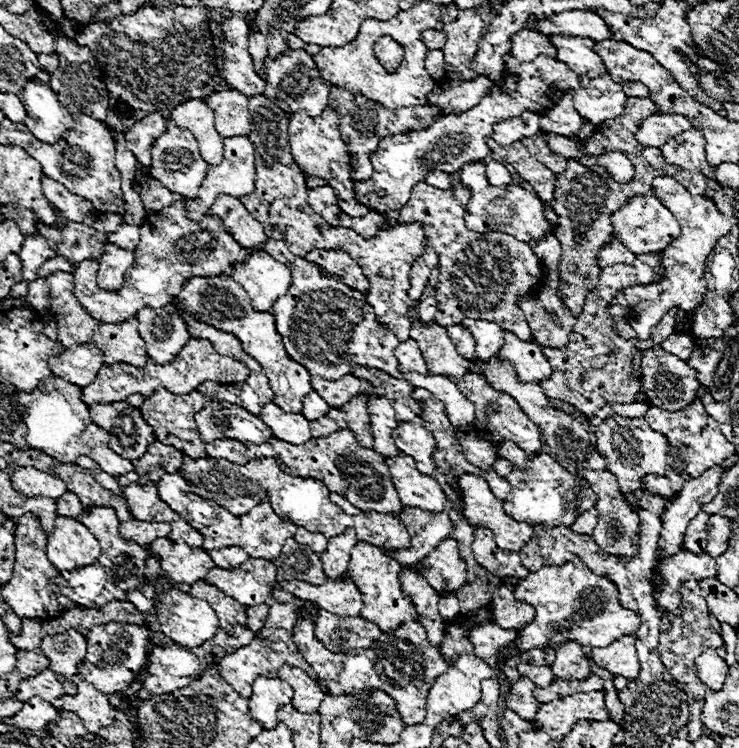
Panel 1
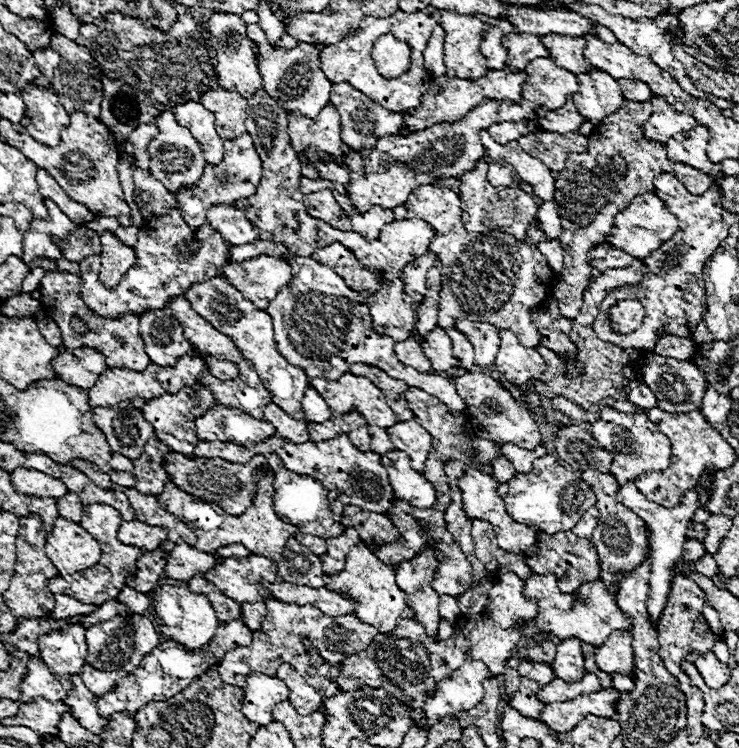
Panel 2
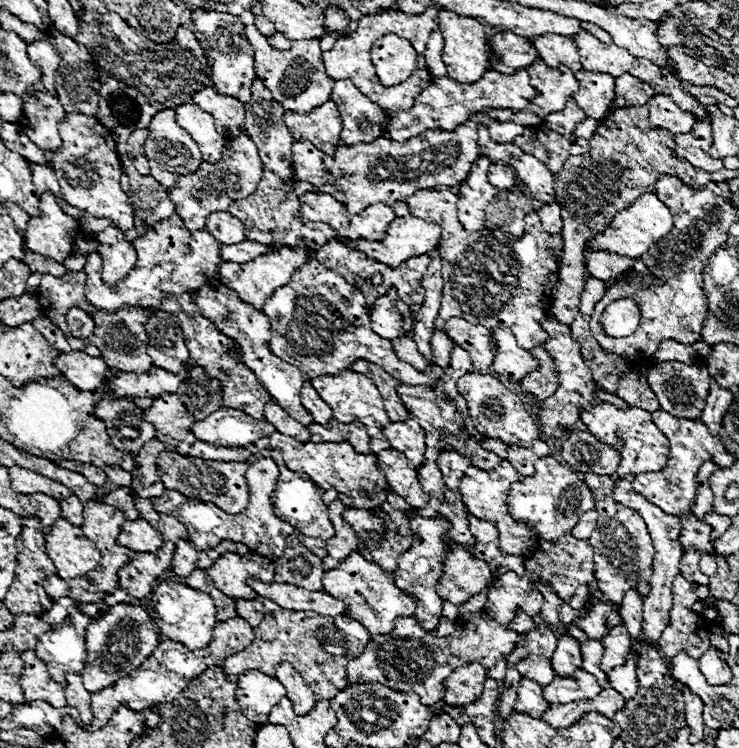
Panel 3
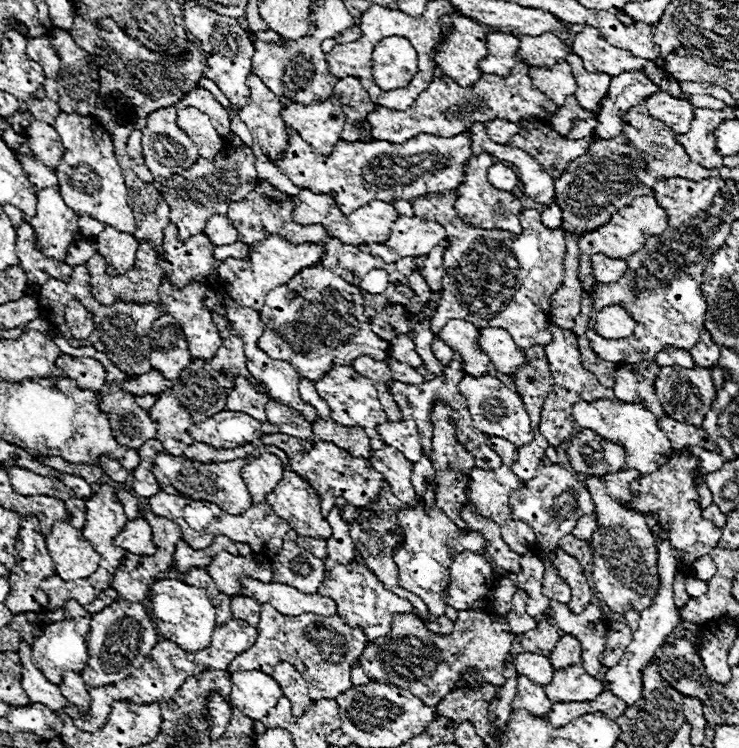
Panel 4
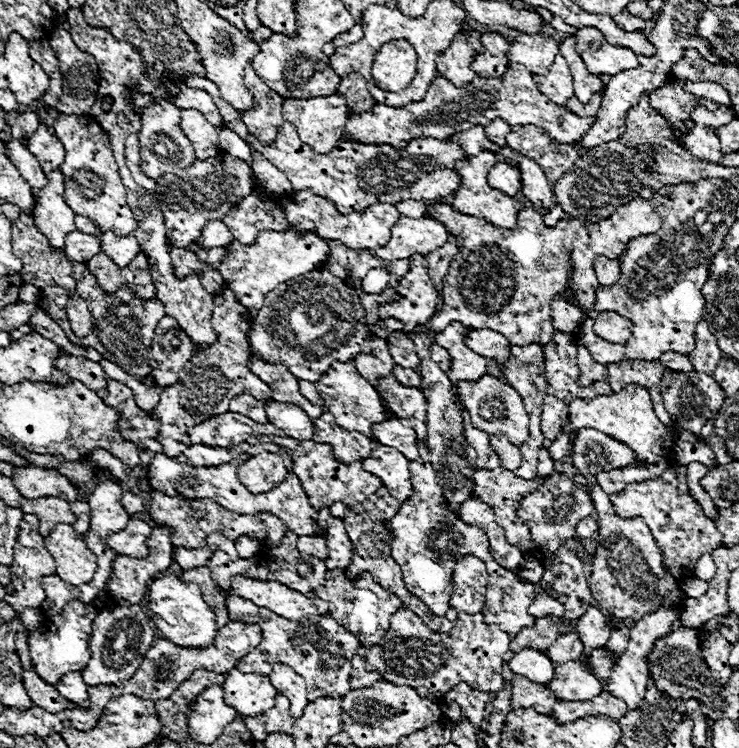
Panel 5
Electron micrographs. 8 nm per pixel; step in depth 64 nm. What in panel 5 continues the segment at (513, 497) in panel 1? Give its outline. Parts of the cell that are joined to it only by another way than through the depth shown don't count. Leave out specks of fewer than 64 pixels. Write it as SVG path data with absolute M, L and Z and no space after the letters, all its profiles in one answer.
M552 472L546 482L532 494L528 494L520 504L520 518L524 524L528 524L532 532L532 540L536 544L538 554L532 554L534 558L542 560L552 556L568 538L574 536L576 524L590 516L594 512L594 502L586 488L578 486L568 474Z

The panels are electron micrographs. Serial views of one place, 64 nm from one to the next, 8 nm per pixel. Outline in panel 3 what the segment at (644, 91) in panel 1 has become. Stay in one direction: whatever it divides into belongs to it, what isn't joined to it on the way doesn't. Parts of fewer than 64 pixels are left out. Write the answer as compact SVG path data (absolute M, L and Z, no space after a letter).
M618 76L616 78L616 100L614 100L610 112L614 112L616 108L622 108L622 106L646 104L648 98L652 98L652 96L654 96L652 86L642 82L640 78Z

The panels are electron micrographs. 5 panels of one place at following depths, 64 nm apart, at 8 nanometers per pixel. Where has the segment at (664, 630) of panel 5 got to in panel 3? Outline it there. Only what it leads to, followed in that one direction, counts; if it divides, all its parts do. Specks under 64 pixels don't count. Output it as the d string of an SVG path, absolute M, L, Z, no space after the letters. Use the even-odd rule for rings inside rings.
M628 474L622 480L616 480L616 488L612 492L614 492L616 502L620 502L620 504L624 504L624 506L628 506L632 510L638 510L638 514L644 518L644 522L648 526L648 532L652 534L652 544L654 544L652 566L654 568L652 568L652 578L650 578L650 592L648 592L646 600L644 600L644 630L642 630L642 638L658 644L660 642L660 634L668 624L668 610L672 606L672 580L678 574L678 564L680 564L680 558L682 558L682 552L684 552L684 548L680 546L680 540L678 540L682 518L674 516L674 514L664 514L658 506L652 506L648 500L644 500L644 496L638 494L632 488L630 476L632 474ZM632 650L628 656L628 662L624 666L618 666L616 670L608 672L610 686L618 690L624 698L634 698L638 690L638 678L636 678L636 652Z

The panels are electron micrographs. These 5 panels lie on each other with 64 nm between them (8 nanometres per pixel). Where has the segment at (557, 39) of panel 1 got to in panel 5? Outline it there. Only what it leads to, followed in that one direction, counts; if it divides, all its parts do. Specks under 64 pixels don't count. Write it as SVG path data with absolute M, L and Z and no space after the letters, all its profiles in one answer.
M520 34L508 52L510 62L524 64L532 74L544 74L560 54L558 42L546 34Z

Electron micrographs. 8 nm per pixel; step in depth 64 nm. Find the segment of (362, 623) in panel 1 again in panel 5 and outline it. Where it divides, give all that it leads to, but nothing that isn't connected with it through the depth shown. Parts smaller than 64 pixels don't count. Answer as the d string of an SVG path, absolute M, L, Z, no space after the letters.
M260 608L258 626L262 630L262 642L256 646L256 650L248 652L244 658L240 658L240 662L236 662L236 670L268 676L272 672L272 664L288 664L306 680L310 702L316 698L334 696L334 692L340 692L340 696L344 696L350 690L352 658L360 648L360 640L358 636L348 634L348 630L344 630L332 616L320 618L308 614L300 620L286 620L278 614L272 614L268 608Z

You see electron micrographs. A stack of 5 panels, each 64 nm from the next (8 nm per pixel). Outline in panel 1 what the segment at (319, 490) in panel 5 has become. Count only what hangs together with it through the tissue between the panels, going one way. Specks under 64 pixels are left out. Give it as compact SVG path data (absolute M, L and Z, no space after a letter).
M340 428L330 436L310 438L304 446L292 446L288 442L280 442L278 438L270 438L260 446L246 446L238 440L214 440L206 444L206 452L212 458L228 458L228 462L244 465L252 458L276 458L276 464L286 474L300 474L304 478L322 480L330 492L340 494L344 500L354 504L358 510L376 510L380 514L398 516L402 512L402 502L392 486L392 478L388 472L386 458L372 448L362 448L350 428Z

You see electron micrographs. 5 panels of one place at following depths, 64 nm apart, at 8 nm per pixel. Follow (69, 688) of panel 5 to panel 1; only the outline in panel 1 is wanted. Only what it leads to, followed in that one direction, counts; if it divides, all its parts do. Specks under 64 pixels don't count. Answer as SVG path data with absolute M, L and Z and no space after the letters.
M76 674L76 678L72 678L72 682L78 686L78 694L62 696L54 702L54 706L58 710L76 712L82 718L84 726L92 732L96 732L104 726L112 726L116 710L112 708L108 694L100 694L92 684L84 682L84 678L80 678L80 674Z

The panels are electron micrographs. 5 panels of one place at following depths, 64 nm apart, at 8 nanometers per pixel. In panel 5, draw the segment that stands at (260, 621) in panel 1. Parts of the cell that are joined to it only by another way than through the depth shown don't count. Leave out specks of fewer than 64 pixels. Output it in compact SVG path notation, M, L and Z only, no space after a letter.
M228 596L226 606L228 606L230 620L238 620L238 622L246 622L246 624L258 622L258 610L260 608L254 602L248 602L248 600L236 598L236 596Z

